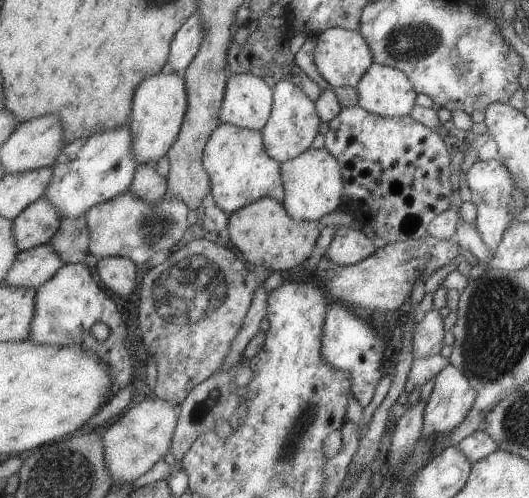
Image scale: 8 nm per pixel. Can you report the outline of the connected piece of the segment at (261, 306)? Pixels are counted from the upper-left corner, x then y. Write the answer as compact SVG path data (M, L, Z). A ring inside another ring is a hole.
M263 283L255 288L252 304L244 319L244 324L233 339L229 353L226 355L224 365L219 370L226 370L233 364L236 364L243 356L243 351L247 347L251 338L258 332L259 325L263 321L263 317L268 314L268 292L265 290Z

